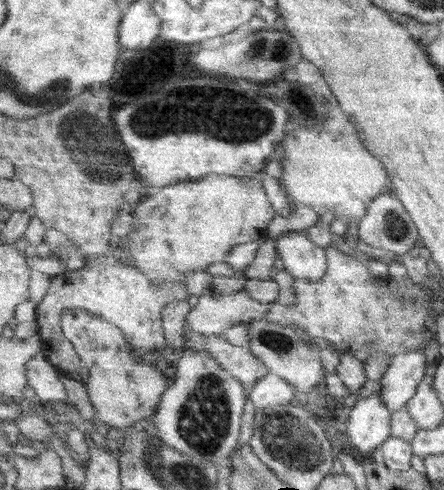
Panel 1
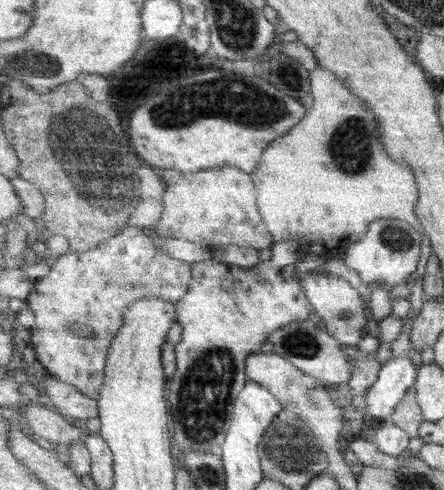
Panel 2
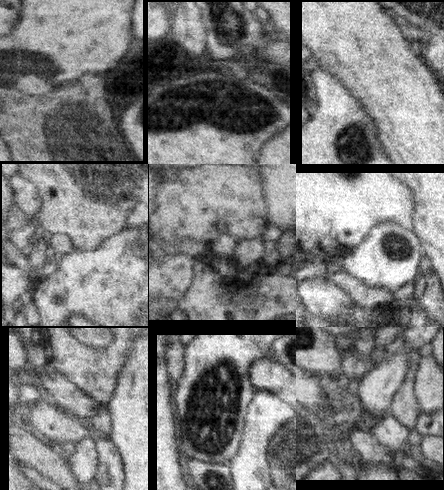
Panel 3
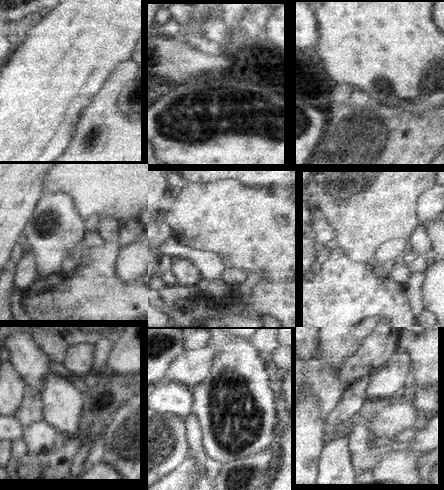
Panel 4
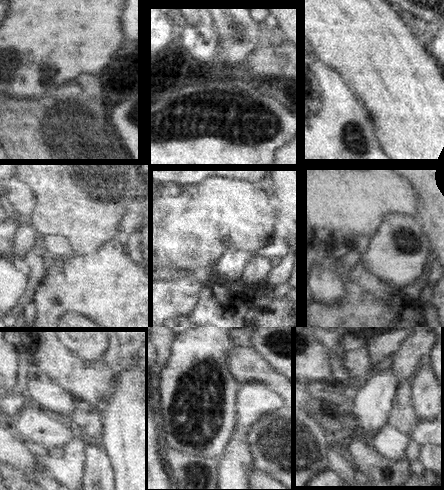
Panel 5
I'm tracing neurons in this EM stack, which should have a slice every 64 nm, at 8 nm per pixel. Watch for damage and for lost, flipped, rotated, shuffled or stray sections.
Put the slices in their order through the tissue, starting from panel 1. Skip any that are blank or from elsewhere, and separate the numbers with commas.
1, 4, 5, 3, 2

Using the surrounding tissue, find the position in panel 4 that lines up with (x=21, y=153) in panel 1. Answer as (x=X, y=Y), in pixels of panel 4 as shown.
(x=421, y=155)

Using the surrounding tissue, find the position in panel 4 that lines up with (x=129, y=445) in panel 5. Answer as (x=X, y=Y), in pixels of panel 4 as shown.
(x=304, y=434)

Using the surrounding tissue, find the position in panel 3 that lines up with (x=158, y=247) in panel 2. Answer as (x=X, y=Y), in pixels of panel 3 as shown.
(x=158, y=239)

